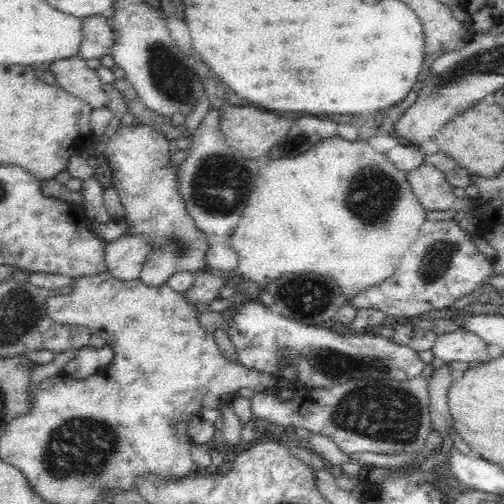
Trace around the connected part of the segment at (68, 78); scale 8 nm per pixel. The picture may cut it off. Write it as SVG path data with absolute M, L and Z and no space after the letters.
M77 55L52 61L48 70L55 76L58 85L68 94L79 98L94 108L106 107L108 97L102 88L102 81L86 65L86 59Z

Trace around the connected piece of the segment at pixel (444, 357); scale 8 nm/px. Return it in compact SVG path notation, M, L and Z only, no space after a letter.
M461 329L440 333L431 351L434 358L439 358L446 364L458 361L475 365L491 359L486 344L475 332Z

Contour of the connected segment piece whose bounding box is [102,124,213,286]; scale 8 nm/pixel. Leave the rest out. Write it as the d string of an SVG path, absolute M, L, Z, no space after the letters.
M120 125L118 130L110 137L106 144L103 155L111 166L112 186L118 191L121 203L126 212L126 224L130 227L128 234L141 234L149 238L151 251L142 267L139 279L146 286L162 286L168 277L175 272L190 271L196 273L198 268L206 266L204 252L213 238L206 236L196 225L194 219L186 213L182 197L178 193L178 179L176 179L176 168L169 166L170 148L169 138L146 125Z

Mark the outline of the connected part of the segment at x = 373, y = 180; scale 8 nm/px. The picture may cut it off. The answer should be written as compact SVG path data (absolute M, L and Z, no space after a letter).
M329 138L321 140L310 148L310 152L304 152L296 158L267 158L260 162L260 176L255 179L255 187L250 199L243 210L237 227L231 236L230 246L238 255L238 266L236 272L243 280L250 280L258 283L264 288L269 282L275 281L277 277L288 273L316 273L318 275L332 277L343 293L351 298L362 292L365 288L380 285L391 274L396 272L403 254L410 248L410 245L416 240L421 226L426 221L424 207L416 199L416 196L410 189L410 183L406 179L406 173L399 171L392 162L388 160L385 153L376 152L368 146L368 141L348 141L340 138Z

